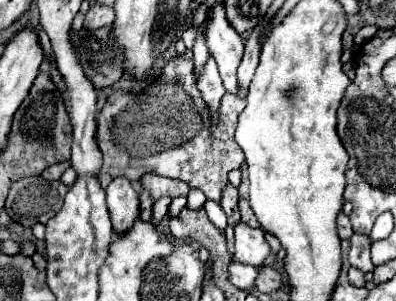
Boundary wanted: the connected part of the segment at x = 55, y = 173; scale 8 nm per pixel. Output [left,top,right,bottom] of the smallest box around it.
[42,161,70,181]

